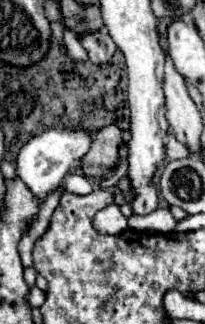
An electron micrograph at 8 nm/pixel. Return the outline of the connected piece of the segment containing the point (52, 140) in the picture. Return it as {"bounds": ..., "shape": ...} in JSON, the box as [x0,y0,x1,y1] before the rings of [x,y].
{"bounds":[16,130,92,202],"shape":[[[46,130],[34,136],[18,154],[16,160],[16,174],[18,178],[32,190],[38,202],[44,202],[50,192],[62,186],[62,178],[68,174],[72,166],[90,150],[92,134],[86,130]]]}

